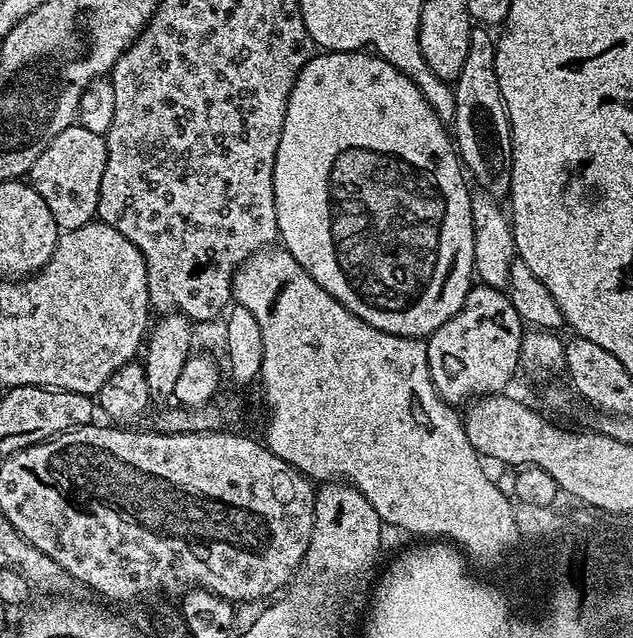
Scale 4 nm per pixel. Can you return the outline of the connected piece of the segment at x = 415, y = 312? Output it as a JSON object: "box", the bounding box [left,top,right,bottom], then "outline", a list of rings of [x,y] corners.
{"box":[274,50,474,338],"outline":[[[368,50],[358,52],[326,52],[313,55],[298,74],[286,106],[286,118],[282,126],[282,138],[278,138],[278,154],[274,162],[274,206],[278,222],[278,240],[284,251],[289,252],[346,310],[350,310],[362,322],[395,336],[427,338],[438,326],[450,322],[474,287],[474,230],[470,218],[472,196],[468,192],[469,181],[449,129],[434,114],[430,102],[418,90],[418,86],[406,74],[402,74],[390,62]]]}

